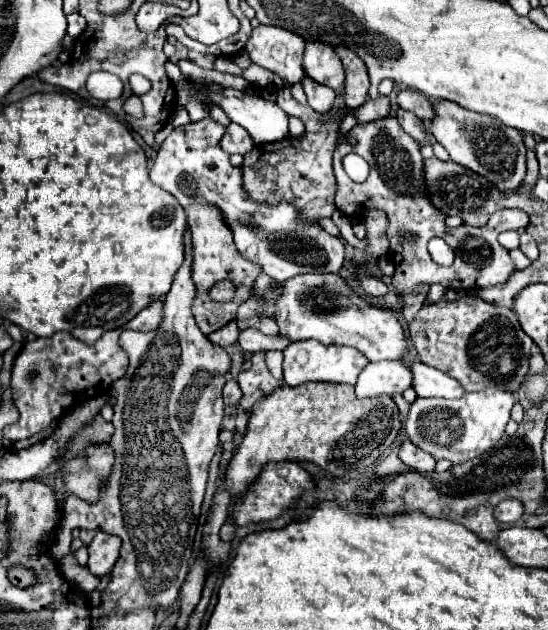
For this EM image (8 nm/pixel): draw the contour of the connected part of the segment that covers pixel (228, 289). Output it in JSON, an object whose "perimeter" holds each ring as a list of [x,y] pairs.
{"perimeter":[[[220,280],[220,284],[214,284],[210,290],[210,298],[216,302],[232,300],[234,294],[236,294],[236,284],[232,284],[232,280]]]}

